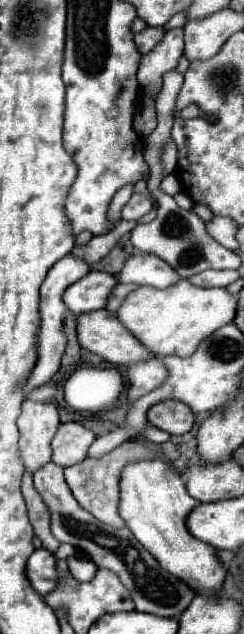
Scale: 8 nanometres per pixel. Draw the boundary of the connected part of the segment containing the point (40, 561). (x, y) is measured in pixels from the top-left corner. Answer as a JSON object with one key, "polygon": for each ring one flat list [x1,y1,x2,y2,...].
{"polygon":[[36,549,28,563,26,563,26,577,32,583,32,587,46,597,58,583,58,569,56,569,56,557,46,549]]}

